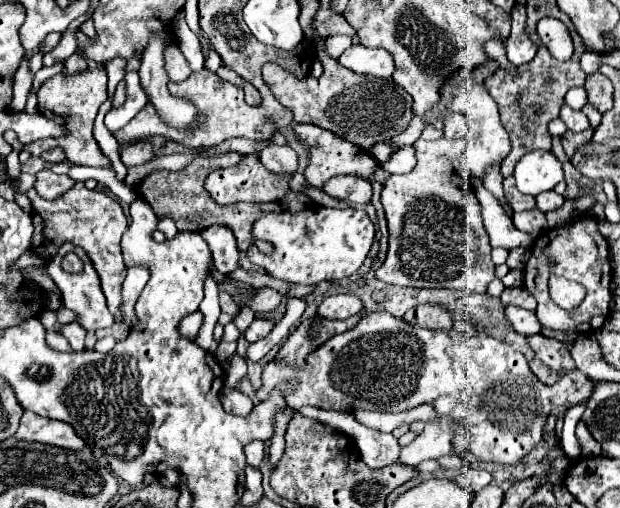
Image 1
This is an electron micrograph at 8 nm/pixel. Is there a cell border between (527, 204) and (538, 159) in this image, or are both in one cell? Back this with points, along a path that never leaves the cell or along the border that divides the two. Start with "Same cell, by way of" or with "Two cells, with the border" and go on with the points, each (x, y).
Two cells, with the border (513, 175), (516, 180), (517, 188), (523, 194), (535, 196)

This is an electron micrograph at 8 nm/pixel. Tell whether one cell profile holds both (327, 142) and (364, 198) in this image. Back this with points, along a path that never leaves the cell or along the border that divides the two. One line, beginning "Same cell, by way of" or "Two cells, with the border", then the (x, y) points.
Two cells, with the border (322, 188), (329, 178), (338, 175), (357, 175), (372, 183)

